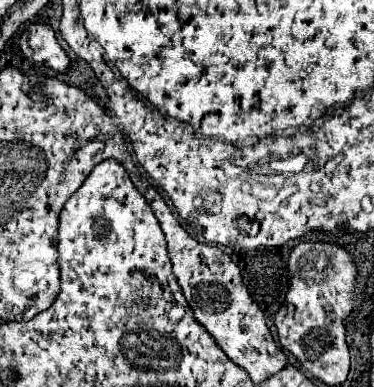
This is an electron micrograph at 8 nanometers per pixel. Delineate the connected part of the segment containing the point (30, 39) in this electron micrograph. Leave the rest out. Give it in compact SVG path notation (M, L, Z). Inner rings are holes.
M29 24L19 38L19 48L33 64L45 64L57 72L65 72L69 66L69 58L49 24Z

